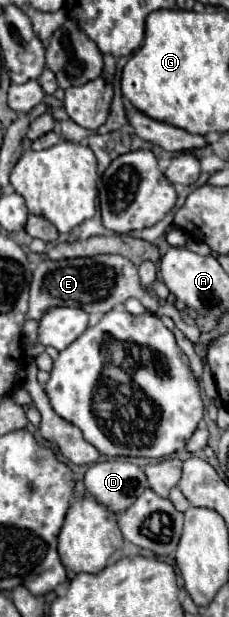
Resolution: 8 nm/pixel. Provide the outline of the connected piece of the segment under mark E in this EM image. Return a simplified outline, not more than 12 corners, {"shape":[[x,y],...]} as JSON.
{"shape":[[122,255],[44,259],[28,317],[78,307],[104,315],[130,297],[160,315]]}

